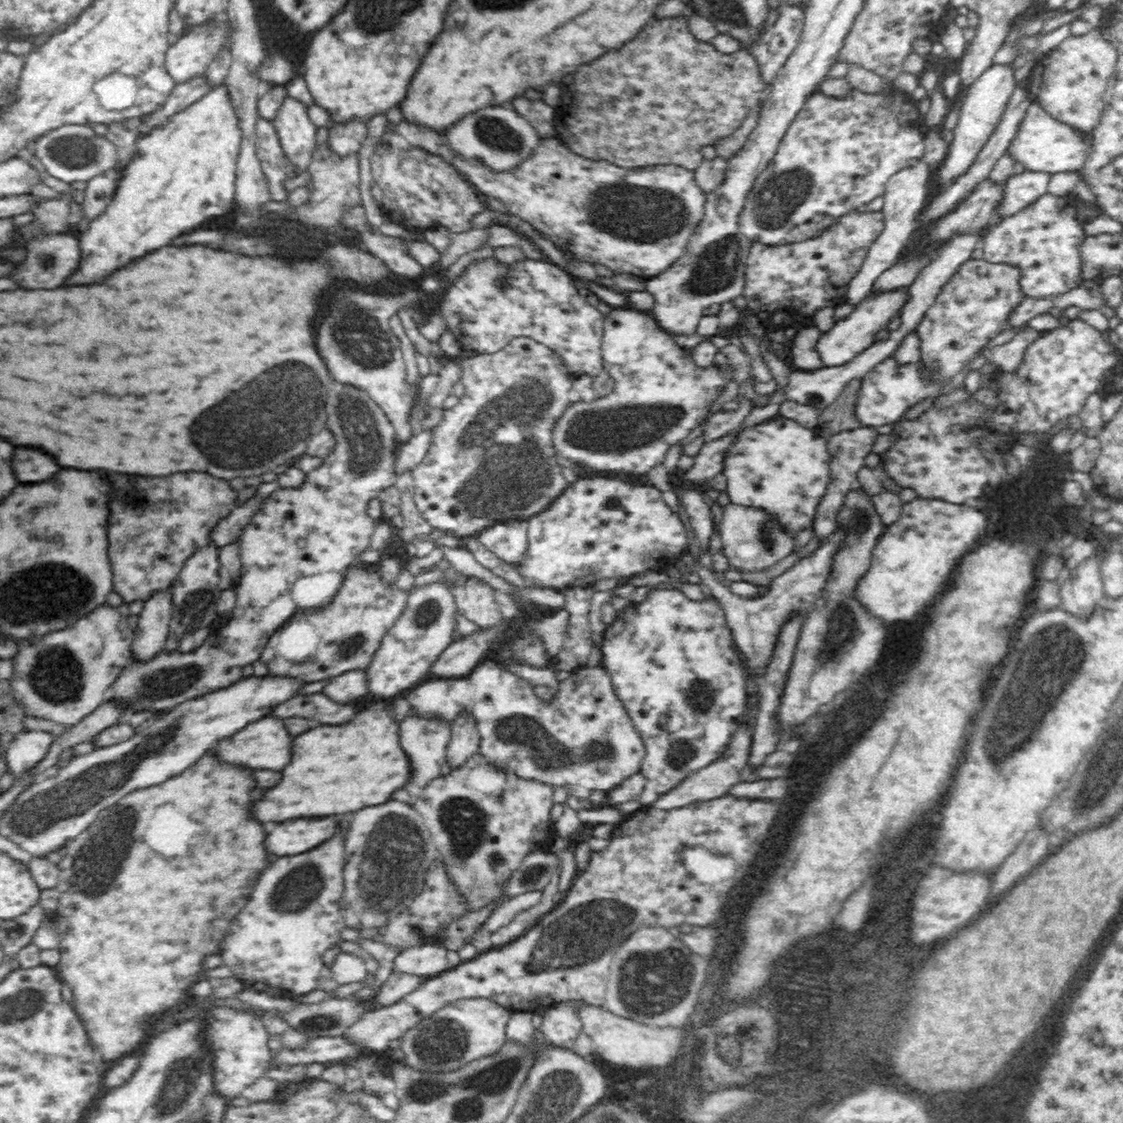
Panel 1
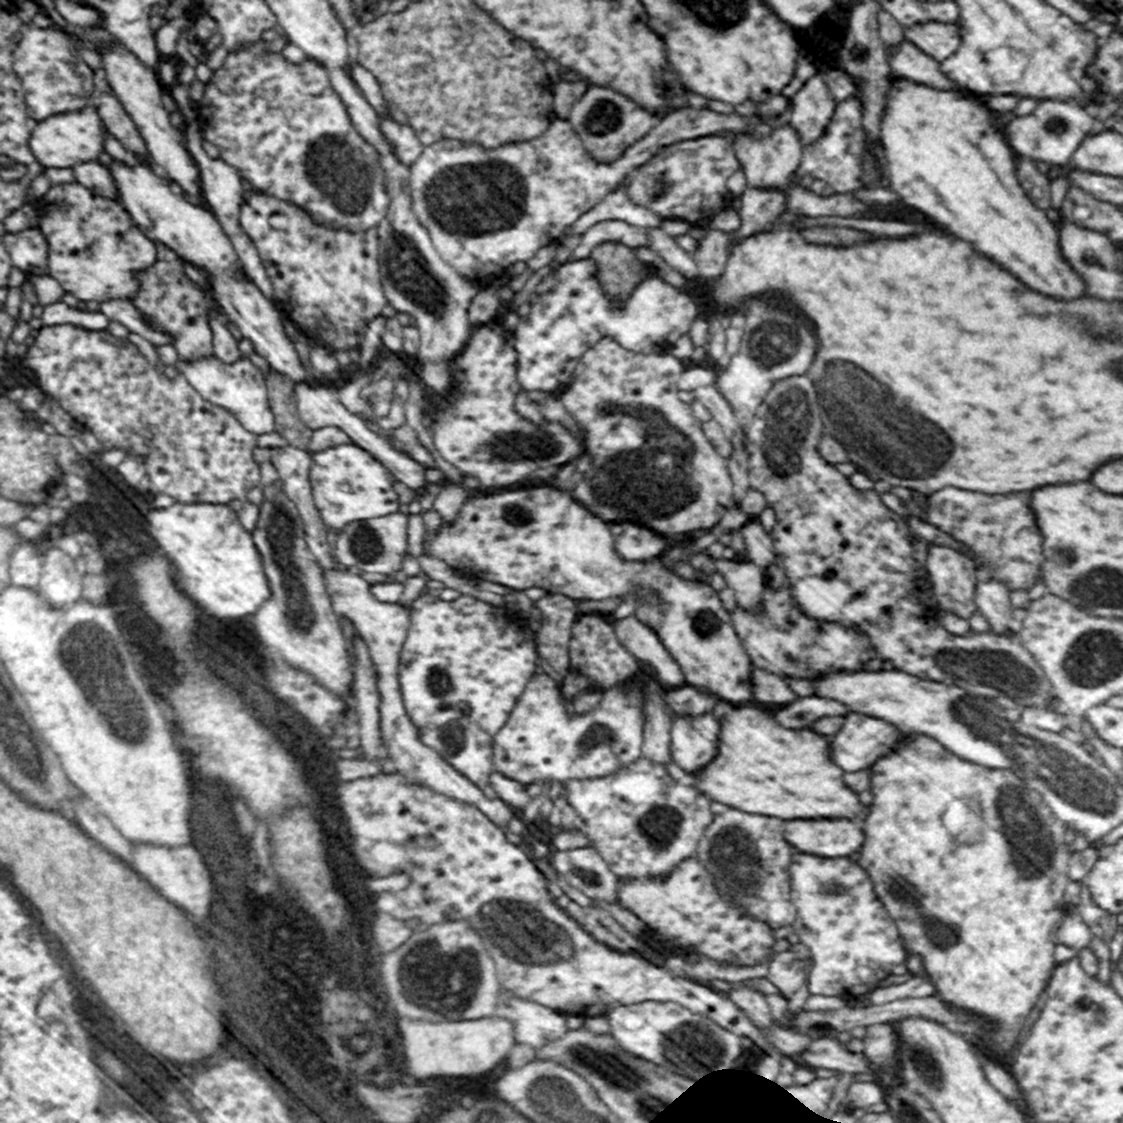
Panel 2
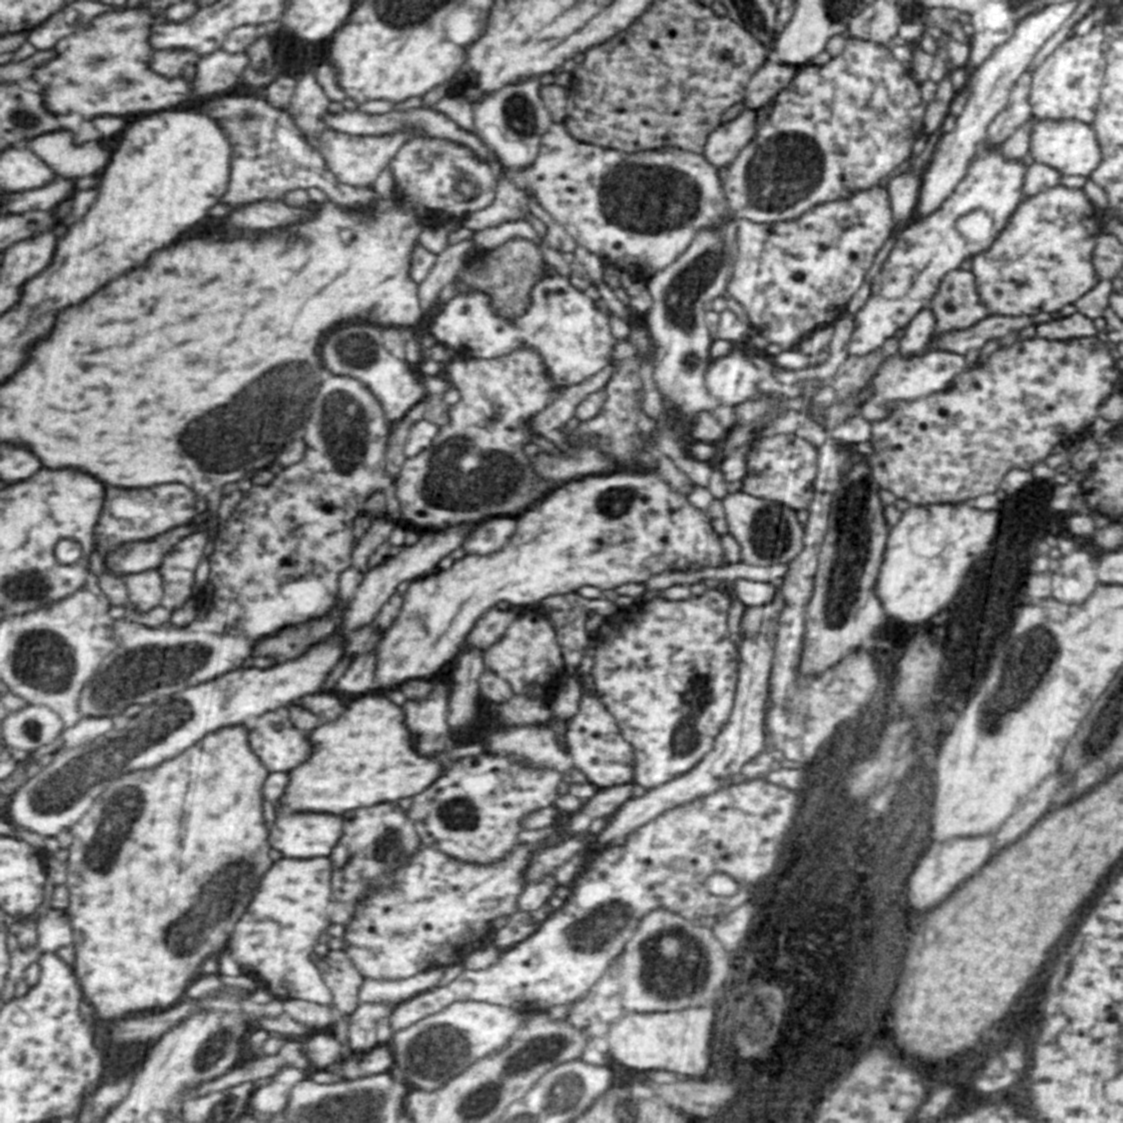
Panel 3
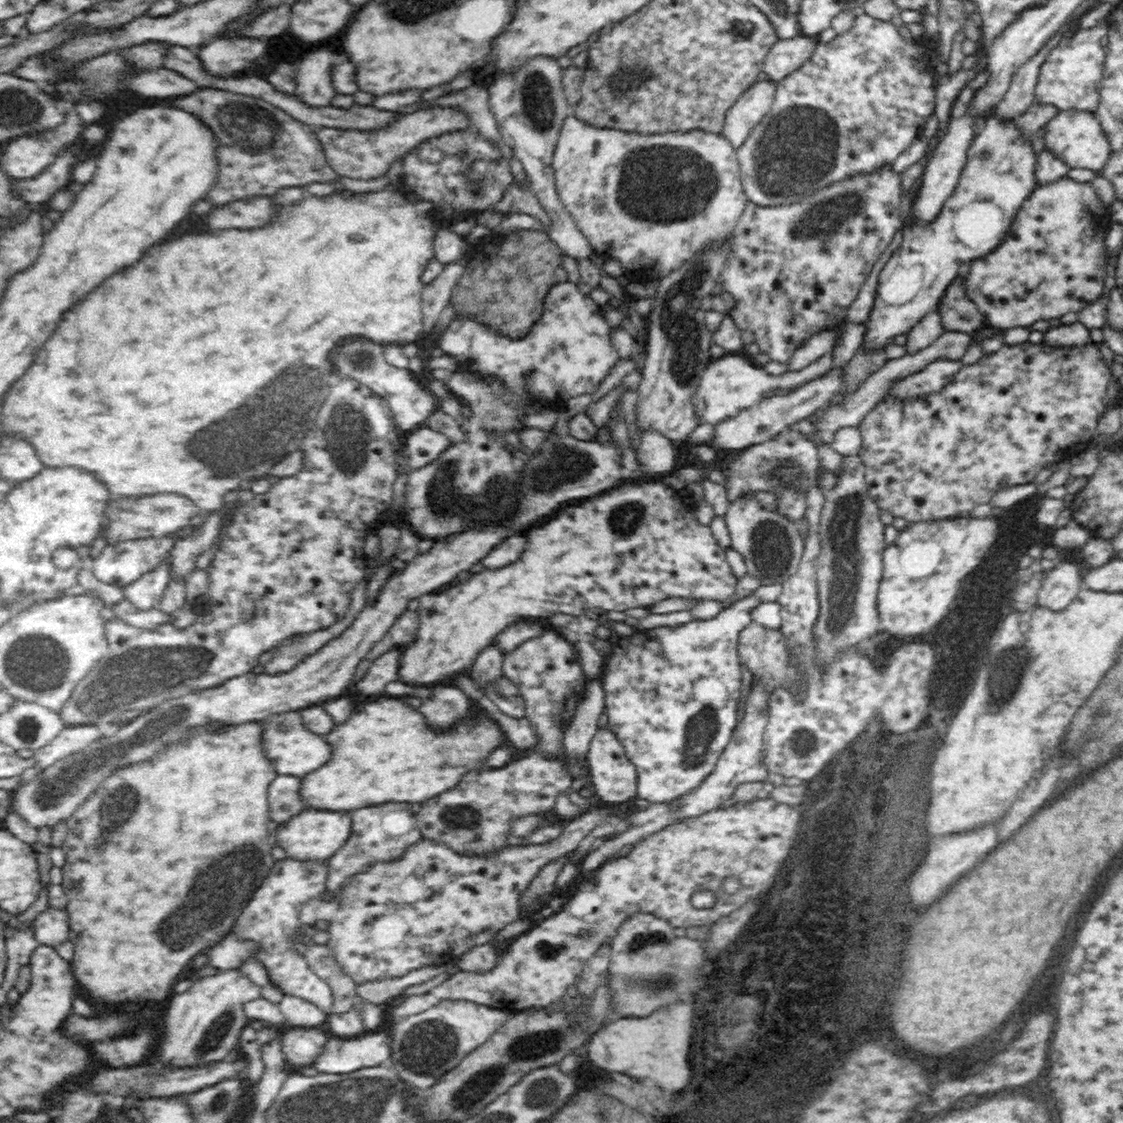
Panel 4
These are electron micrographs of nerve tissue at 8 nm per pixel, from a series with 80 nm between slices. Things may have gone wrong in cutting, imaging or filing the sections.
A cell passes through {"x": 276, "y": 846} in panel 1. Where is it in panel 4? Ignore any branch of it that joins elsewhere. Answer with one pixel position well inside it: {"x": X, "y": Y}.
{"x": 313, "y": 835}

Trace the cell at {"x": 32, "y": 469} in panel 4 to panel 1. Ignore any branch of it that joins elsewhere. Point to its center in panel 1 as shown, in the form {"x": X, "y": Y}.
{"x": 29, "y": 467}

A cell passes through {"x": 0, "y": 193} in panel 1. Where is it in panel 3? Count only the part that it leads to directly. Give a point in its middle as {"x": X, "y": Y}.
{"x": 15, "y": 171}

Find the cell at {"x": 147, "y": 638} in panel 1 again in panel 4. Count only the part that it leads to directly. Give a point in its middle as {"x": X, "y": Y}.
{"x": 146, "y": 594}

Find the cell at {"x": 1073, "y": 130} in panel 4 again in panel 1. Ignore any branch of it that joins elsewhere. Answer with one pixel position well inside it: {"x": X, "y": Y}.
{"x": 1041, "y": 144}

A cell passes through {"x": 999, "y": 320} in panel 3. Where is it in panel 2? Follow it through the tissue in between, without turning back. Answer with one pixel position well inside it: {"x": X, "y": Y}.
{"x": 121, "y": 311}

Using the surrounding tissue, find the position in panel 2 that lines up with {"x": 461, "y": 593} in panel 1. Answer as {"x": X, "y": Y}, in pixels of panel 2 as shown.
{"x": 668, "y": 601}

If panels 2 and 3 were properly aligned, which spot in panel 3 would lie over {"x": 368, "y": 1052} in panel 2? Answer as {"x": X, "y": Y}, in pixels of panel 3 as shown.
{"x": 740, "y": 1046}

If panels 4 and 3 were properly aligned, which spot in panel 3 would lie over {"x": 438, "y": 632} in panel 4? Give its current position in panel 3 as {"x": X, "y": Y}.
{"x": 423, "y": 619}

